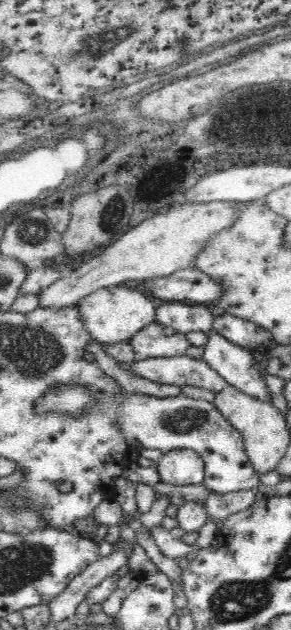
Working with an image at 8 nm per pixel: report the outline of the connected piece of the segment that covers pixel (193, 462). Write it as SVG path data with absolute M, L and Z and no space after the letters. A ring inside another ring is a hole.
M178 448L164 453L155 466L161 480L168 484L202 484L204 480L204 461L190 448Z

